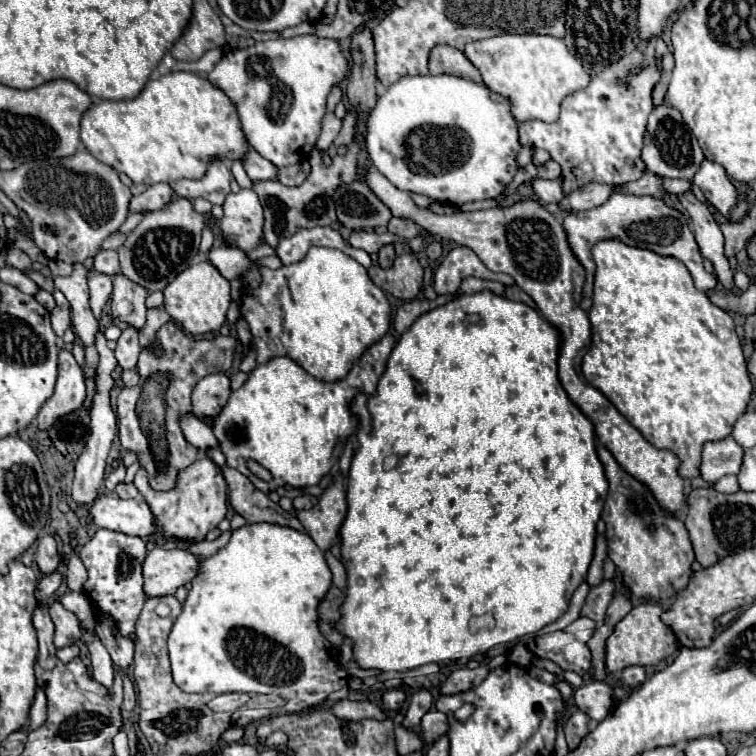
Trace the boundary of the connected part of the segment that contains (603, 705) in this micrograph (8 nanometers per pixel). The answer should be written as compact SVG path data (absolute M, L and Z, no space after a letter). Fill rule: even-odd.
M587 681L575 691L575 703L585 715L591 717L591 721L599 723L603 721L611 711L611 693L613 687L605 681Z

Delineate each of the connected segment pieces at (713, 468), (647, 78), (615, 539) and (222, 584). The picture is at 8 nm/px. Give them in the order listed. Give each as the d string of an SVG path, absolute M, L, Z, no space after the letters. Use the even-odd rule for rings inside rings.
M733 437L705 443L701 477L705 481L719 481L725 475L739 475L741 455L743 455L743 447Z
M631 47L617 63L611 63L603 71L599 71L587 89L575 91L573 95L565 97L561 103L561 117L555 123L543 123L543 121L525 121L519 125L519 141L521 145L531 145L535 149L545 149L557 161L563 169L561 181L563 181L563 193L569 195L577 191L579 187L585 187L589 183L629 183L641 179L647 169L641 161L641 147L643 147L643 135L647 127L647 117L653 111L653 89L661 81L661 63L657 61L655 53L641 51L637 47Z
M597 445L597 455L609 481L609 493L601 513L601 519L607 525L607 543L611 541L609 559L621 571L625 585L637 599L657 601L681 593L689 585L693 575L691 563L695 561L689 531L685 531L683 521L663 509L649 487L631 477L603 445Z
M251 523L245 525L237 531L233 531L231 541L217 551L213 557L203 561L203 567L199 571L199 575L191 581L191 589L187 595L187 601L183 603L183 613L177 617L171 633L169 633L169 657L171 657L171 669L173 669L173 681L179 685L179 689L187 691L187 693L265 693L265 695L279 695L285 701L291 701L291 707L285 707L289 713L299 713L311 707L321 705L333 691L341 689L343 685L347 685L345 679L349 679L347 671L343 673L337 663L329 657L327 661L321 659L321 653L315 649L317 647L317 607L321 603L321 599L325 597L325 593L331 587L331 571L325 563L325 555L323 551L313 543L313 539L307 533L295 531L291 527L281 527L281 525L269 525L269 523Z

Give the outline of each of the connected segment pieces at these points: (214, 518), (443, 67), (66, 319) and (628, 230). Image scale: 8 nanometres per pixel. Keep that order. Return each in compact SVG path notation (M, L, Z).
M201 455L193 465L179 473L177 485L171 491L153 491L147 489L145 481L139 483L141 491L147 495L145 501L149 503L155 523L161 533L169 539L183 539L189 543L205 541L207 533L215 529L227 515L227 483L221 469L205 455Z
M449 45L433 47L431 57L429 57L429 73L431 75L449 73L463 79L471 79L475 83L483 83L479 69L465 57L465 53Z
M53 291L55 297L55 309L51 311L51 323L53 323L53 331L57 333L57 337L63 337L65 329L71 327L71 311L69 311L69 301L65 299L65 295L61 295L61 291Z
M613 193L611 199L607 203L603 203L601 207L595 207L589 211L579 211L579 213L565 217L563 227L569 235L569 245L575 253L575 257L581 261L581 265L587 271L587 283L583 287L585 311L589 311L589 305L593 299L593 275L597 269L597 265L593 263L593 255L589 255L589 247L593 247L593 243L601 243L601 239L621 239L629 247L649 249L661 257L675 257L689 269L697 289L713 291L717 287L717 277L705 273L703 257L699 253L693 229L689 227L689 219L685 219L685 217L687 215L683 211L667 205L661 197L651 197L651 195L637 197L631 193Z

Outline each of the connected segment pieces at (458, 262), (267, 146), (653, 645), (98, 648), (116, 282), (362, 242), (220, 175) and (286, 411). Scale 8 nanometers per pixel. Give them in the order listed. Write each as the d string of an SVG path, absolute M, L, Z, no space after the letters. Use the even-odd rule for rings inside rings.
M455 247L443 259L433 275L433 287L439 295L455 293L465 277L479 277L479 279L493 279L501 281L503 285L511 285L511 279L505 279L503 273L489 271L481 259L469 247Z
M297 35L227 51L207 77L237 105L249 145L277 167L287 167L307 159L313 151L317 135L321 135L327 95L347 77L347 71L349 63L337 41ZM273 93L277 103L275 119L271 117Z
M641 603L633 607L617 625L615 631L607 639L607 657L605 665L611 673L619 673L625 667L641 665L641 667L655 667L659 661L671 657L677 651L677 639L673 631L659 619L663 609L655 603Z
M83 633L83 641L91 651L91 661L93 661L93 677L95 681L99 681L103 687L111 689L113 685L113 661L109 657L109 653L105 651L105 647L101 645L101 641L97 639L97 635L91 633Z
M117 273L113 279L113 293L111 293L111 315L129 327L143 329L145 325L145 297L147 291L129 281L123 273Z
M353 231L349 235L351 247L359 247L359 249L363 249L367 253L377 253L383 245L397 243L397 241L399 241L399 237L393 235L393 233L381 233L381 235L377 235L377 233L367 233L367 231Z
M213 161L203 179L179 179L173 183L177 197L203 197L213 205L223 205L225 195L231 193L231 171L227 161Z
M387 333L363 353L345 379L335 383L315 379L289 357L275 357L265 365L257 365L245 385L231 393L213 425L213 433L227 457L227 465L241 471L255 489L265 495L285 485L299 489L317 485L321 477L331 473L339 463L347 437L357 431L357 419L353 419L349 403L353 403L361 391L365 391L365 395L373 395L373 391L377 391L377 383L385 373L393 345L395 339ZM247 459L255 459L269 469L273 473L273 481L265 483L257 479L245 467Z

